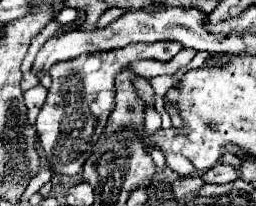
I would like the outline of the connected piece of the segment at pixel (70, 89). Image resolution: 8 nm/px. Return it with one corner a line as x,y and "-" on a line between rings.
133,42
117,50
93,52
85,56
77,56
73,60
65,60
53,66
51,72
51,88
47,100
37,116
35,128
39,134
39,142
45,150
45,162
55,176
73,176
77,174
85,160
93,154
93,146
99,140
101,128
109,118
109,112
115,104
115,86
113,76
121,72
129,62
143,58
171,60
183,46
179,42

